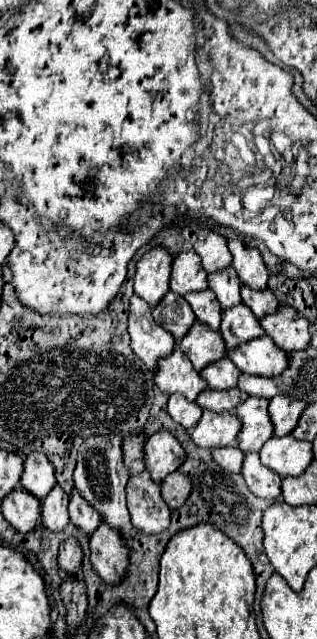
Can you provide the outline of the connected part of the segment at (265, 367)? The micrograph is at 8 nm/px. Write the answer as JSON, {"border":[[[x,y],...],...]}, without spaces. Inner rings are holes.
{"border":[[[268,335],[240,343],[226,355],[242,373],[250,375],[280,375],[288,363],[288,353],[280,351]]]}

